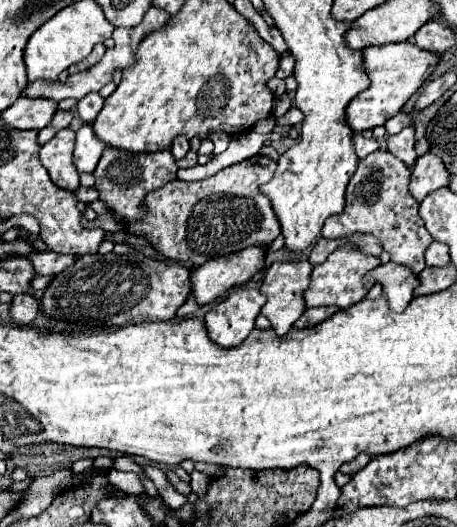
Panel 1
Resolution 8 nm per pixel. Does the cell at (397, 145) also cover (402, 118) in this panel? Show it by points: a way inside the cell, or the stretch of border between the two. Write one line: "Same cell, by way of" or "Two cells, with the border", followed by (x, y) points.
Two cells, with the border (387, 135), (391, 136), (391, 134), (399, 134), (401, 130), (404, 130), (405, 128), (408, 128), (410, 125), (412, 125)

